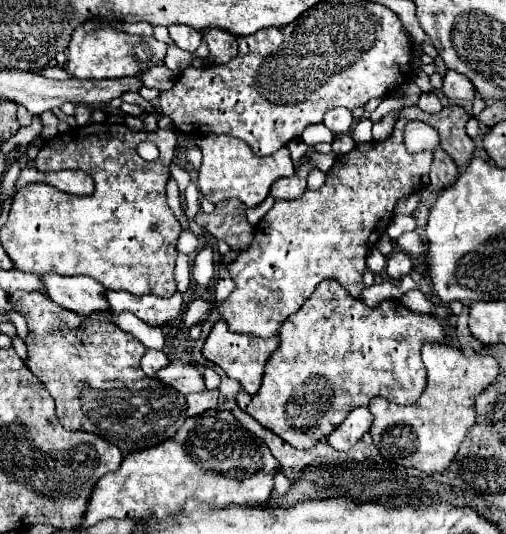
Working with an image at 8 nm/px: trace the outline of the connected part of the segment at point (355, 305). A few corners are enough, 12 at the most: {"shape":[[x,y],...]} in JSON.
{"shape":[[320,282],[236,404],[300,450],[414,404],[434,316]]}

